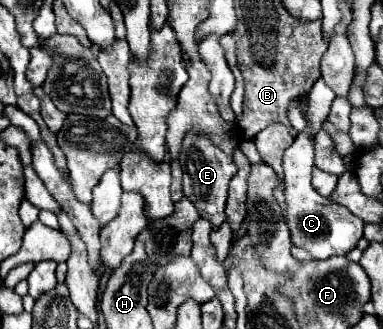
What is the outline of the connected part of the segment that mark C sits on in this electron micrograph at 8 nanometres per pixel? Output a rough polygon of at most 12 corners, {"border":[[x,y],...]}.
{"border":[[307,128],[283,154],[291,242],[323,260],[363,236],[363,220],[311,186]]}

